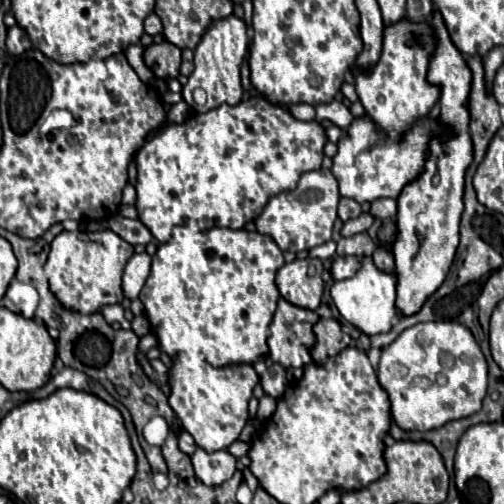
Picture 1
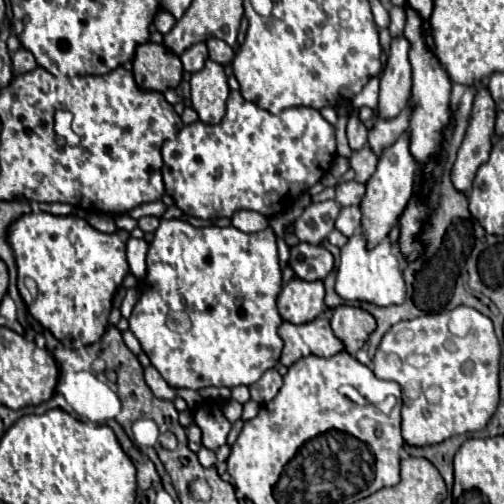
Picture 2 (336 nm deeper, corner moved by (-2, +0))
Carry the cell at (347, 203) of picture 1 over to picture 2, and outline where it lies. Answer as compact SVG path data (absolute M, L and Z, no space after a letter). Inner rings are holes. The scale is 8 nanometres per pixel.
M341 207L341 213L335 221L335 229L341 231L345 237L351 237L359 229L361 213L357 207Z

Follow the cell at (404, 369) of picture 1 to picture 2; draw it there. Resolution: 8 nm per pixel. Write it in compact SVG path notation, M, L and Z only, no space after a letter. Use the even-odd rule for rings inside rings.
M455 307L443 315L423 315L395 323L373 357L373 373L379 379L401 385L403 439L407 445L425 447L453 435L485 429L499 405L499 359L501 349L491 319L473 307Z

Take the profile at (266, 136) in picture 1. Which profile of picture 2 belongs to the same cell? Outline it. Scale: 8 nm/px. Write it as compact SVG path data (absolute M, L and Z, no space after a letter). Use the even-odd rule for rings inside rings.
M231 91L227 99L227 113L221 123L213 127L201 121L185 125L173 141L167 141L163 145L161 153L165 157L161 173L167 185L167 193L175 199L177 207L193 217L217 219L231 217L239 209L251 209L265 217L281 213L283 209L287 209L291 199L299 197L301 191L307 191L323 177L337 151L335 129L321 117L317 109L291 107L281 111L279 115L271 115L269 111L259 109L255 103L243 99L239 91Z

